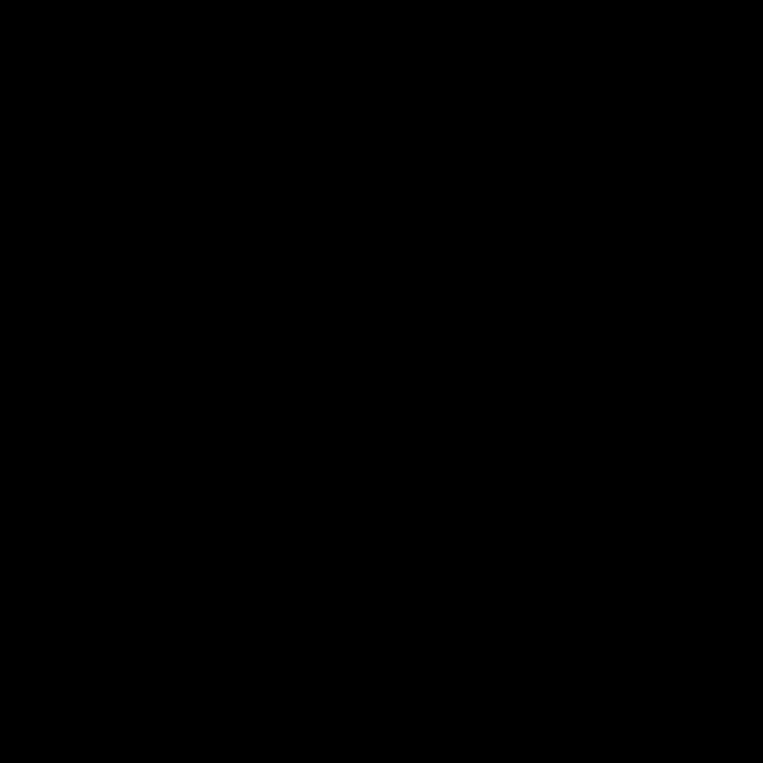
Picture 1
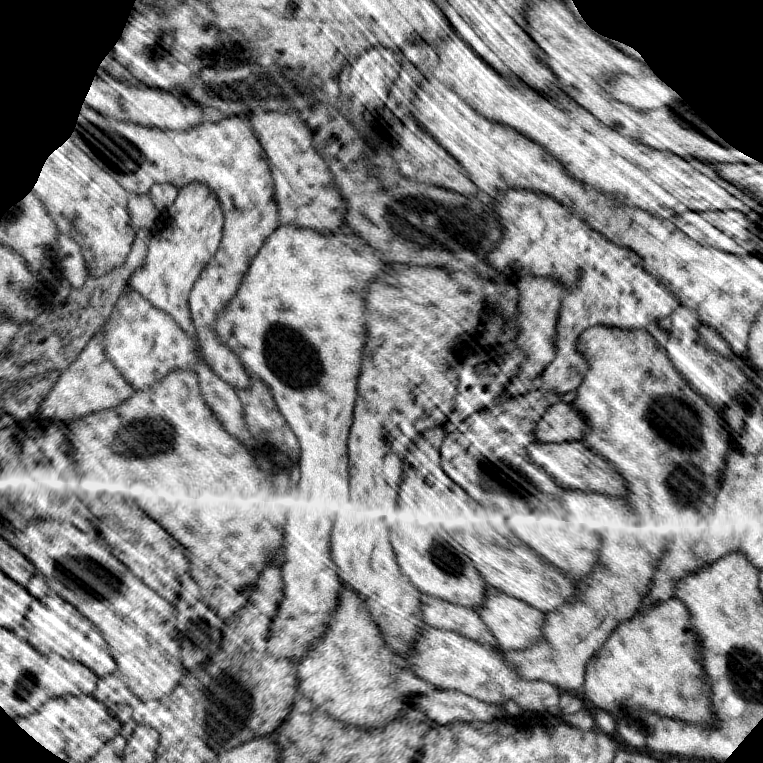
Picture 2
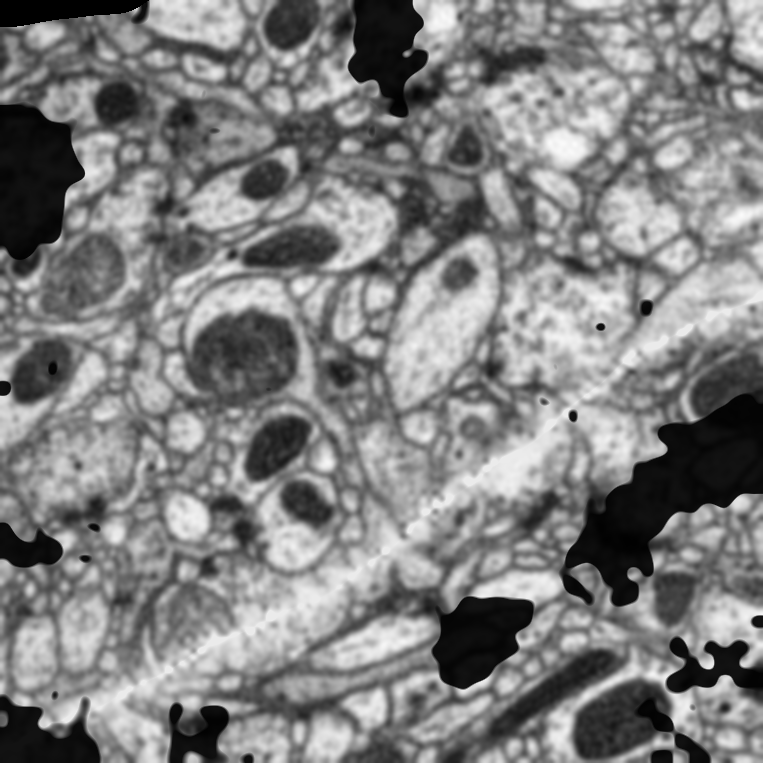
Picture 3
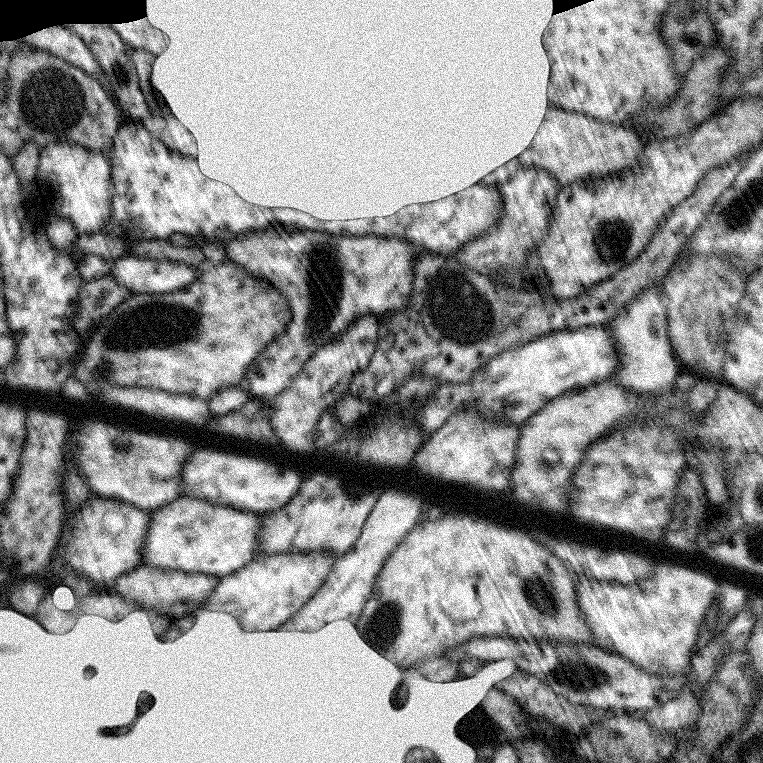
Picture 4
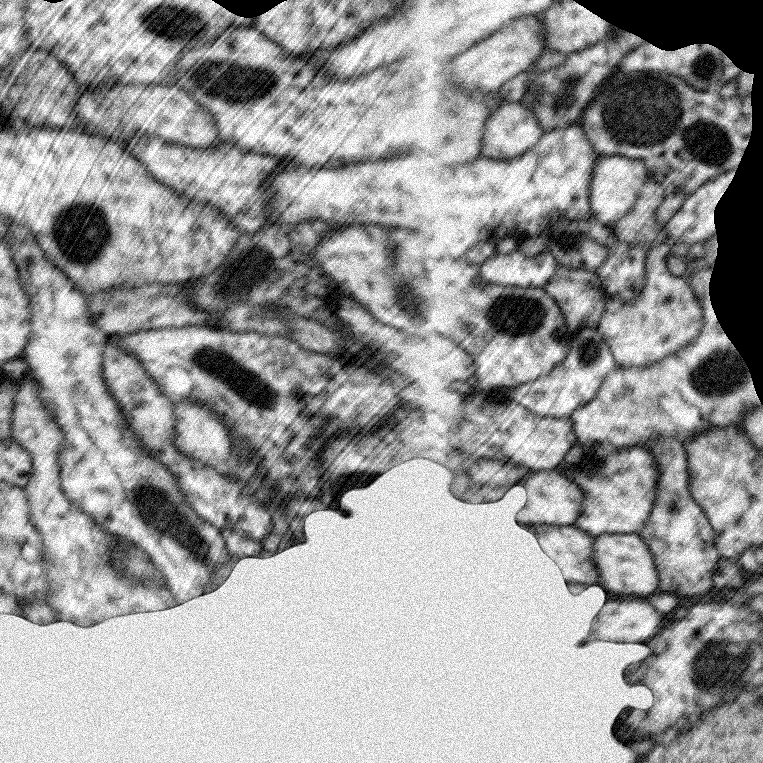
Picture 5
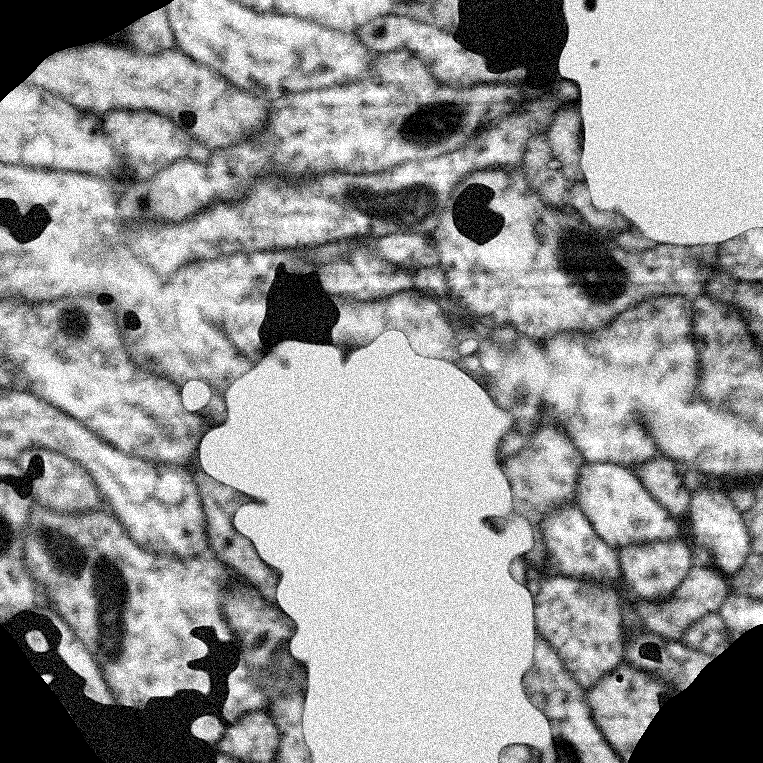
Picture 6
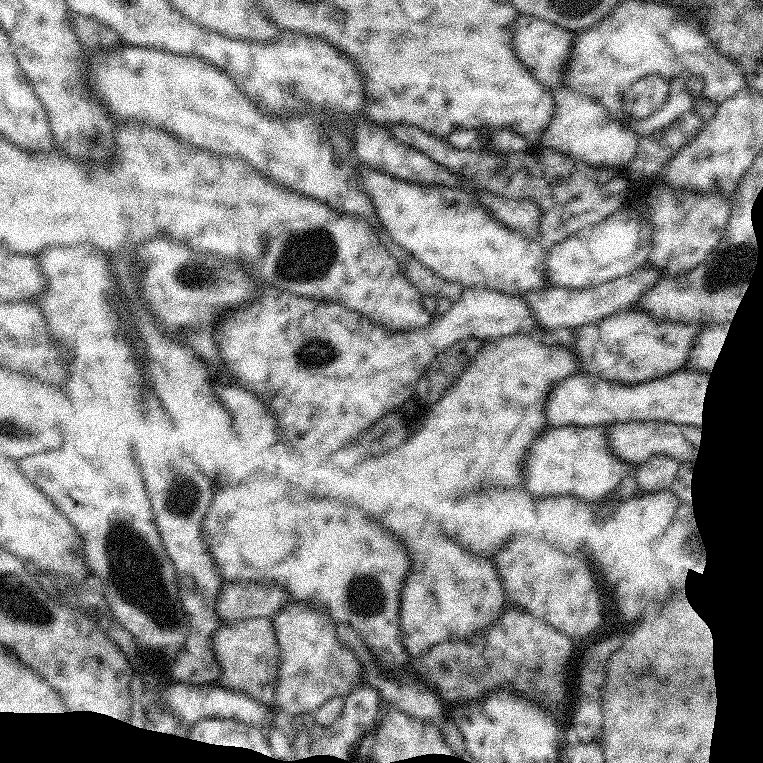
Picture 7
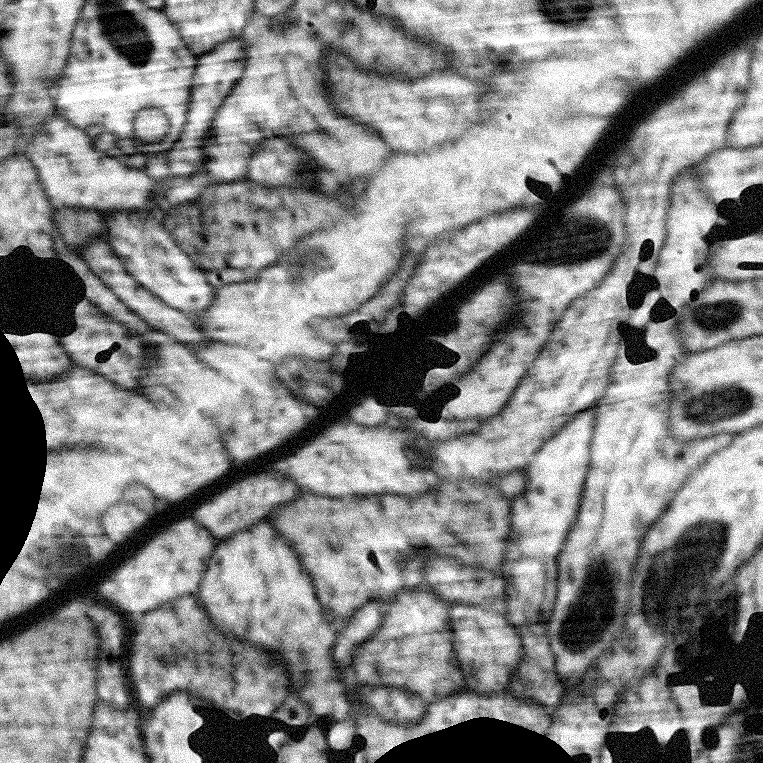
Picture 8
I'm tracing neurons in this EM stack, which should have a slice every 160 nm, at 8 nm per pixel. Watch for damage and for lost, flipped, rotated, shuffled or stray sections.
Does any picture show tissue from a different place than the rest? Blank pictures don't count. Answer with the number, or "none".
3

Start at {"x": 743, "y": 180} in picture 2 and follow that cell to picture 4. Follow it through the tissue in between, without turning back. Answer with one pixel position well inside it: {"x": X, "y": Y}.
{"x": 137, "y": 25}

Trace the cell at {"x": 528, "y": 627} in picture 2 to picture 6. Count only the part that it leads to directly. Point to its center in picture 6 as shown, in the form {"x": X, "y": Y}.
{"x": 654, "y": 572}

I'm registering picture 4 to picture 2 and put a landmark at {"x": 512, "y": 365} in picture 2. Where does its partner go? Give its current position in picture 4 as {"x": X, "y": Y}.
{"x": 319, "y": 386}

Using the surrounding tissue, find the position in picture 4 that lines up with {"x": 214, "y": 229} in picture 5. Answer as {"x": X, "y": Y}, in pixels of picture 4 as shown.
{"x": 493, "y": 251}

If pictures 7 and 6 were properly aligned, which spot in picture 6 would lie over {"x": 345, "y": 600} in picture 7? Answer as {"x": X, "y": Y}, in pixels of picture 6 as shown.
{"x": 608, "y": 268}

